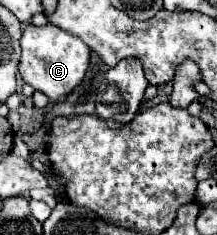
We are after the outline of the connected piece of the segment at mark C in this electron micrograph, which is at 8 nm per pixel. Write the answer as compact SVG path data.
M33 24L23 26L19 74L29 86L43 92L51 102L57 102L59 98L67 96L75 86L83 82L85 72L89 68L89 60L91 60L91 50L81 38L53 24L39 26L39 28Z

